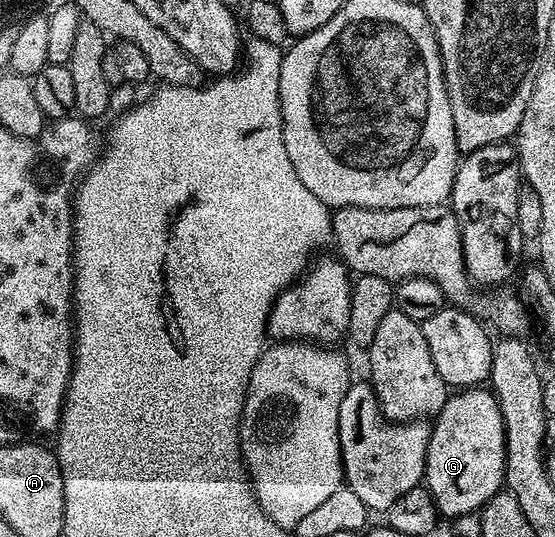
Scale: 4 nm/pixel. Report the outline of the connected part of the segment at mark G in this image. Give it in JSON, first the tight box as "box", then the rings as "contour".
{"box":[423,385,506,516],"contour":[[[477,385],[457,390],[449,394],[444,407],[434,416],[428,432],[426,465],[424,466],[423,486],[427,487],[436,502],[436,510],[441,516],[471,515],[479,512],[485,503],[505,486],[504,458],[506,457],[506,439],[504,437],[504,418],[496,396],[491,390]]]}

